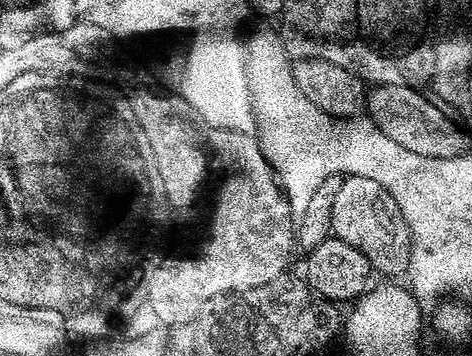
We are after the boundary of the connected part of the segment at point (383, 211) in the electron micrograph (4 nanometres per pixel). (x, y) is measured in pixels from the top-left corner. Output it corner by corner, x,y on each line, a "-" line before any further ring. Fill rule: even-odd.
359,176
345,177
340,186
340,191
332,202
332,226
331,233
337,239
348,242
348,246
356,246
364,258
368,258
371,269
375,273
383,272
383,277
398,278
405,273
410,257
410,231
404,222
404,214
400,214
400,206
396,206
396,198
380,186
380,182
372,182
372,178
360,178

